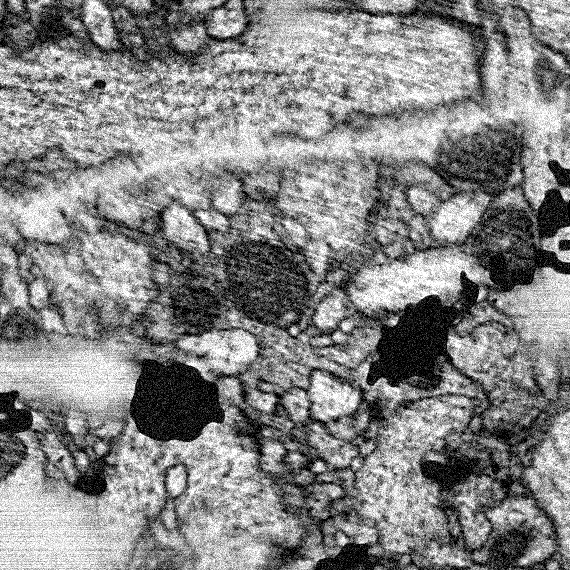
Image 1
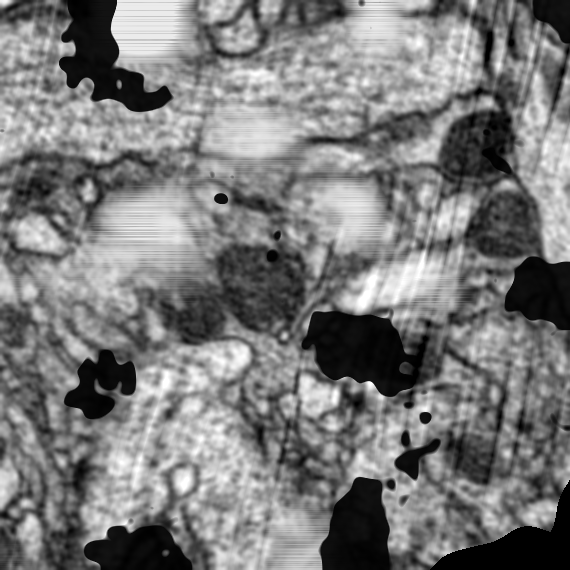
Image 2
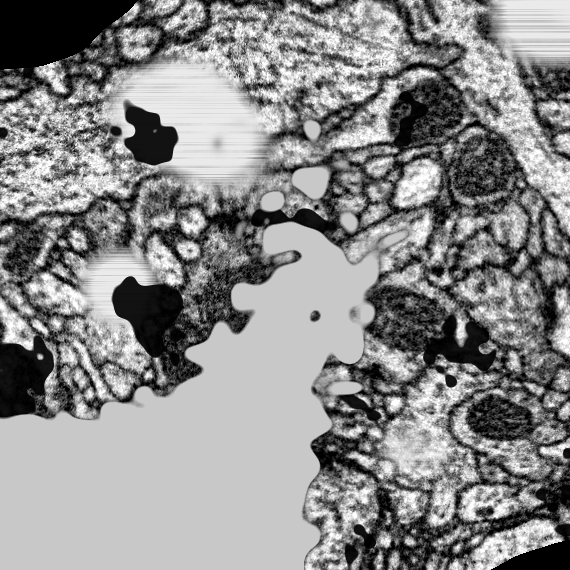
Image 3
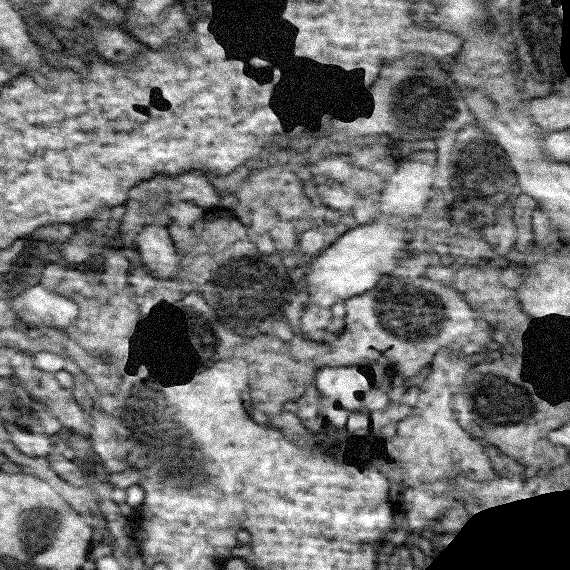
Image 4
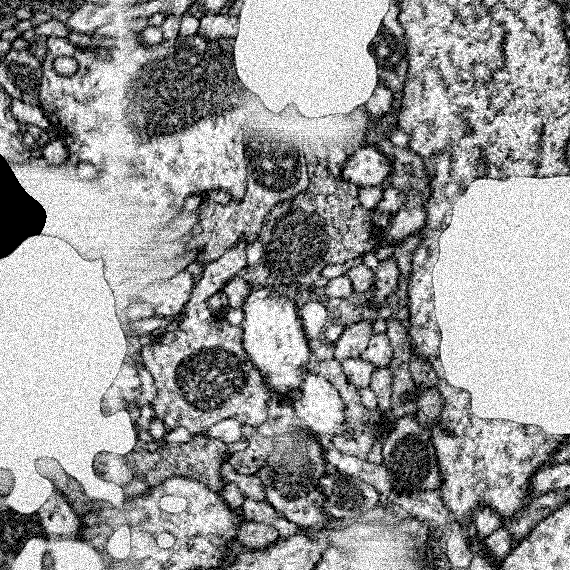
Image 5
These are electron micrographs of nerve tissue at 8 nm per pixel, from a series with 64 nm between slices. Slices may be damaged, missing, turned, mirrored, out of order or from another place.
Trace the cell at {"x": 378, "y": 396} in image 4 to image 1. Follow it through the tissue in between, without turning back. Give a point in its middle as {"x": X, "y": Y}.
{"x": 343, "y": 430}

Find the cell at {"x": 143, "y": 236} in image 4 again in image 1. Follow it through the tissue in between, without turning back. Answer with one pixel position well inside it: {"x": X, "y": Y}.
{"x": 181, "y": 230}

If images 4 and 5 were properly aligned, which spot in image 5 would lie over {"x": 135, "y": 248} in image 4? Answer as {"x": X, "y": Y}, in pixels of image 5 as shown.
{"x": 361, "y": 145}

